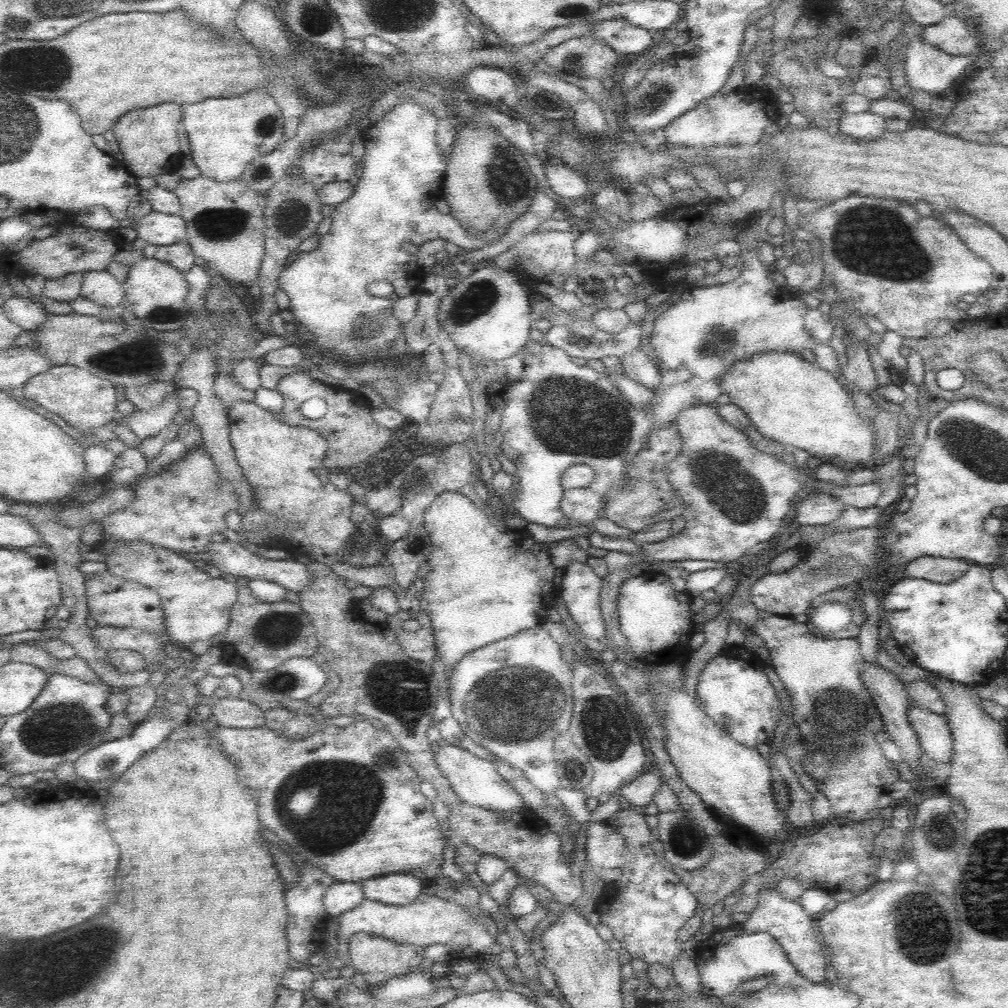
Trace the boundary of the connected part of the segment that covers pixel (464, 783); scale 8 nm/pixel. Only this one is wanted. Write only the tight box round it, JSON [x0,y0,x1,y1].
[435,742,524,812]

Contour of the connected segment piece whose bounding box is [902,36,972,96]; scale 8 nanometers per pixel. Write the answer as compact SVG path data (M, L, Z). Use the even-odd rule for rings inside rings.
M922 36L906 46L905 80L913 90L925 90L932 96L944 94L972 63L970 56L948 54L931 44Z

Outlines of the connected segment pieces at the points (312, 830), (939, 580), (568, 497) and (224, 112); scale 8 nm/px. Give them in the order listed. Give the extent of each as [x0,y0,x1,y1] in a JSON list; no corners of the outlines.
[[214,717,450,886],[906,556,970,585],[560,486,603,524],[182,89,284,182]]

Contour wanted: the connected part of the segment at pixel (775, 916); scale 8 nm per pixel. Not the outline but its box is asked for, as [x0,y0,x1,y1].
[742,887,826,982]

